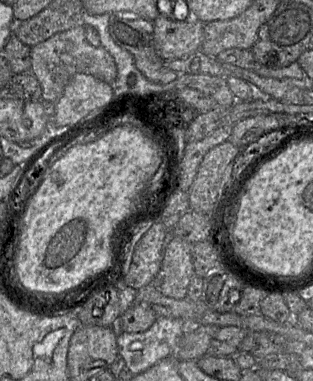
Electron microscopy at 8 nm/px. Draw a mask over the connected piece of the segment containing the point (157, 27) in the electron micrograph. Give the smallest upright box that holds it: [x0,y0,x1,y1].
[153,16,204,60]

